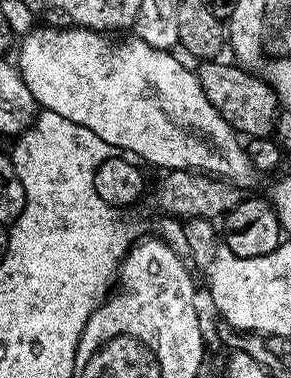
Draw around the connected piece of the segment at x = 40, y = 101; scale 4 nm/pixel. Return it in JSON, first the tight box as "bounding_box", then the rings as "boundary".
{"bounding_box":[18,28,254,187],"boundary":[[[32,28],[22,37],[18,60],[22,79],[26,87],[30,87],[30,93],[41,110],[49,109],[70,119],[70,123],[90,127],[90,131],[94,131],[94,135],[112,146],[113,150],[123,151],[141,162],[149,161],[157,165],[160,171],[192,169],[195,173],[207,173],[210,177],[219,177],[237,187],[251,183],[254,170],[247,148],[230,123],[218,115],[214,103],[206,99],[206,91],[202,91],[195,72],[191,68],[188,70],[175,57],[175,52],[151,49],[138,39],[115,41],[112,38],[115,36],[94,29],[44,28],[48,29]]]}

